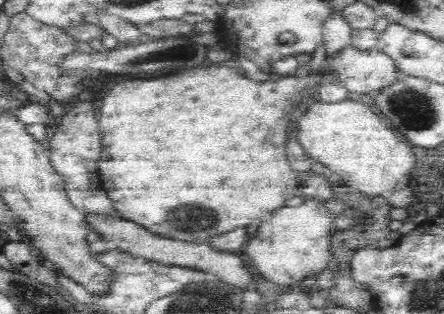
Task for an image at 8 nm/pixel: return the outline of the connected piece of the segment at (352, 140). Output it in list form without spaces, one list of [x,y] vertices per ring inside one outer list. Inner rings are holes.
[[[352,99],[336,104],[317,101],[308,106],[305,114],[295,117],[297,142],[312,162],[322,163],[356,191],[384,199],[416,165],[410,147],[388,125],[368,105]]]

